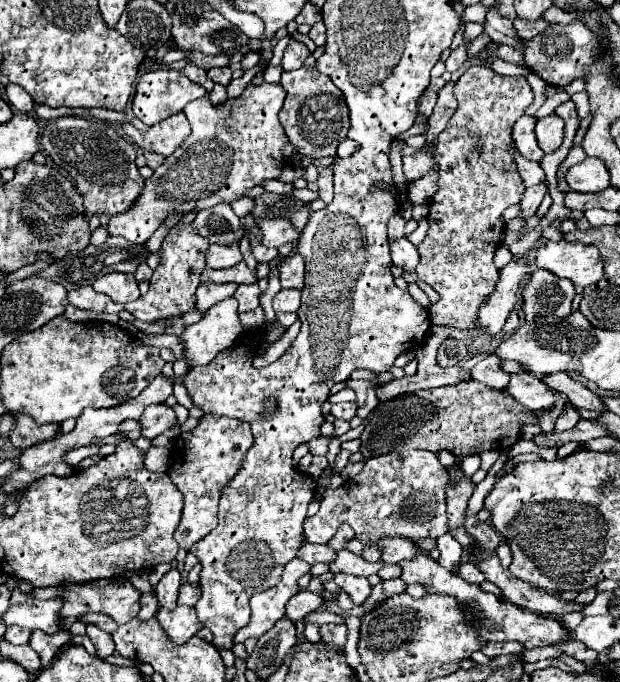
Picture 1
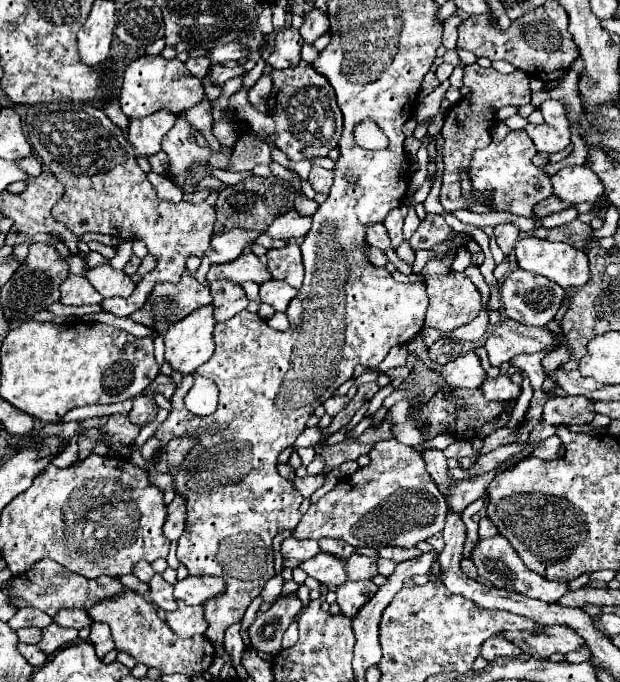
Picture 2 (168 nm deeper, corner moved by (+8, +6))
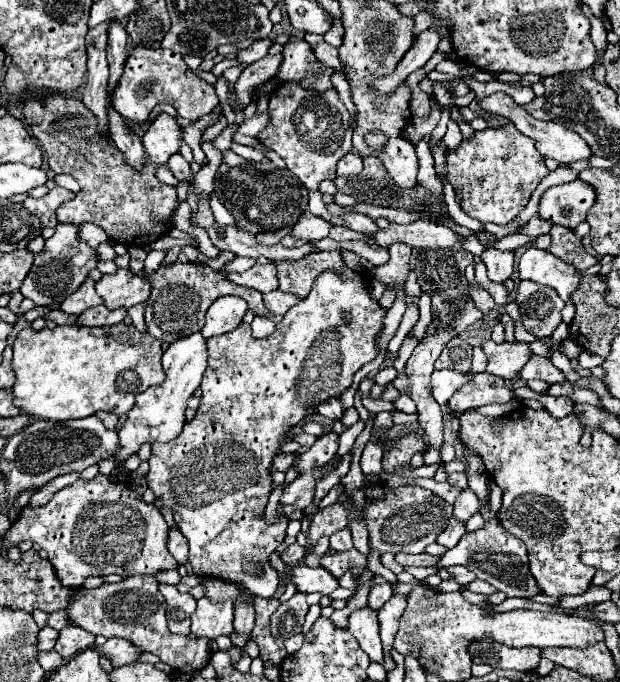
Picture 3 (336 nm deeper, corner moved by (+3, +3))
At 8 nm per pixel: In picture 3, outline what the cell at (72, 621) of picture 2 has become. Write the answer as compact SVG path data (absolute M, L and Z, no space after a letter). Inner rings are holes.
M65 610L51 612L49 614L49 620L47 620L47 626L55 628L55 630L63 630L65 626L69 626L69 620L65 620Z

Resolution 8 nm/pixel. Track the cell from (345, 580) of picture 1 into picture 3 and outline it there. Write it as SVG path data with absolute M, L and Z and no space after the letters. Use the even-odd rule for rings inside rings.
M369 606L355 610L349 618L349 632L357 638L361 650L367 652L371 662L383 664L385 652L379 638L379 622L375 610L371 610Z

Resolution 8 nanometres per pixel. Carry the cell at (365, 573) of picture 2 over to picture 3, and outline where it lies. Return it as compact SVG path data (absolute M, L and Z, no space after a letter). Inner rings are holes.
M375 576L373 582L375 582L375 586L369 596L369 608L379 610L393 596L393 590L391 590L391 584L387 584L387 580L383 580L383 576Z

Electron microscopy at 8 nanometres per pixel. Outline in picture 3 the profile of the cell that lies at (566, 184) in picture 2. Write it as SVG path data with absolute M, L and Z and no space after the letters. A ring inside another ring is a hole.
M573 180L569 184L551 186L549 190L545 190L537 214L551 224L575 230L577 224L585 220L585 214L591 206L593 188L589 188L589 184L581 184L581 180Z

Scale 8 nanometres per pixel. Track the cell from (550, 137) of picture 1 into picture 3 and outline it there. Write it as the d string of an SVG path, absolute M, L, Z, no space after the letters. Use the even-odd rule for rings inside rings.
M495 92L495 94L485 96L485 98L479 102L479 106L481 106L481 110L485 110L485 112L489 112L489 114L509 118L519 132L523 132L525 136L529 136L529 138L535 140L535 146L537 146L537 150L539 150L539 154L541 154L543 158L553 158L553 160L557 160L559 164L571 164L571 162L577 162L577 160L589 160L589 158L593 156L593 154L591 154L591 148L587 146L587 142L585 142L581 136L577 136L577 132L573 132L573 130L569 130L569 128L565 128L565 126L561 126L561 124L535 120L535 118L529 116L521 106L517 106L517 104L513 104L513 102L509 102L509 104L505 106L505 94L503 94L503 92Z

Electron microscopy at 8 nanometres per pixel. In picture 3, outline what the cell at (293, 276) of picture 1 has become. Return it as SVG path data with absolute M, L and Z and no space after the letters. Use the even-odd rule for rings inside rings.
M313 252L301 260L287 260L277 262L277 278L279 278L279 290L281 292L293 292L299 298L305 298L311 292L311 286L315 284L317 276L325 270L331 270L333 274L341 276L343 264L341 264L339 252Z

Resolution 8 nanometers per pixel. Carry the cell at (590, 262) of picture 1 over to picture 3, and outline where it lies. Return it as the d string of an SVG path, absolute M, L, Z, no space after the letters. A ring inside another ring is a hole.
M535 246L527 248L519 260L519 278L533 280L543 286L551 286L563 300L565 307L562 310L563 321L570 324L575 316L575 306L570 301L571 294L577 290L579 272L553 256L549 250L539 250Z

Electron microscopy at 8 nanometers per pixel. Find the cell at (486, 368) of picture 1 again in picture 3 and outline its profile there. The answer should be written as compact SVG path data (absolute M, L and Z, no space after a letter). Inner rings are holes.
M435 370L431 374L433 380L433 398L445 406L447 400L453 396L453 392L457 392L457 388L461 388L461 384L469 382L473 378L473 374L459 374L455 370Z

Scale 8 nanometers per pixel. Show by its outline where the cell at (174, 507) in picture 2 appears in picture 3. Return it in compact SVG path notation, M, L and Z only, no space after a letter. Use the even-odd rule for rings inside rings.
M173 528L169 532L169 552L173 554L173 558L177 560L179 566L185 566L187 564L187 540L179 532L179 528Z

